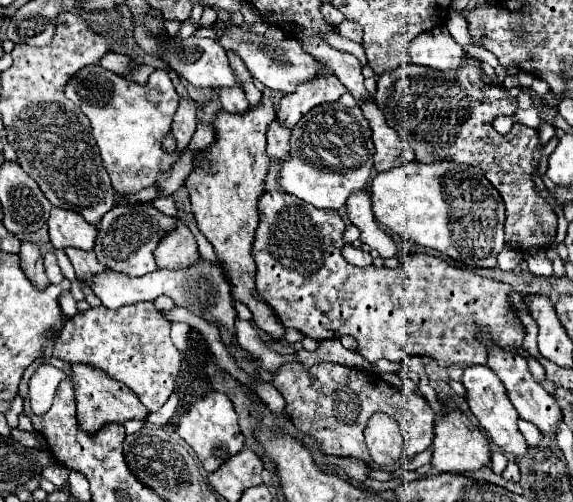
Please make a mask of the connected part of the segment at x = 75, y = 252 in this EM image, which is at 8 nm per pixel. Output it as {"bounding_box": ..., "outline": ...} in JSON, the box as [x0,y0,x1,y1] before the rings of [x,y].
{"bounding_box":[64,247,106,281],"outline":[[[68,247],[64,251],[66,251],[70,263],[74,265],[76,277],[80,281],[92,281],[94,275],[106,271],[106,267],[100,265],[98,259],[94,257],[94,251],[82,251],[82,249],[72,249],[72,247]]]}

